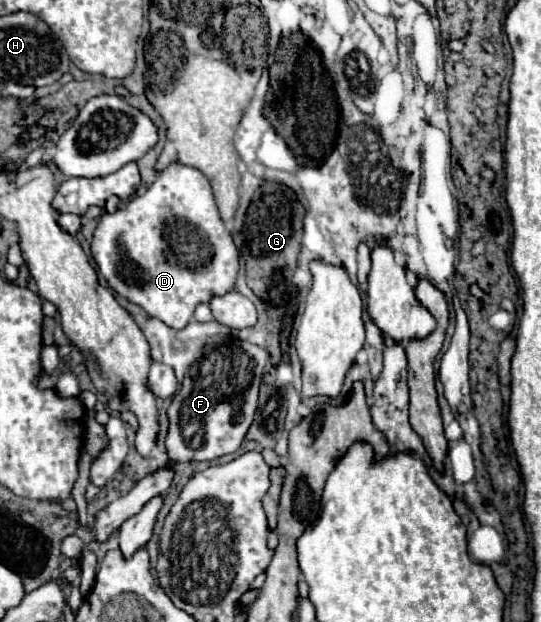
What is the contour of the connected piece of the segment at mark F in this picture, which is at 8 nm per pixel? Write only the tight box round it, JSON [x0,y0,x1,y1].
[165,342,267,462]

